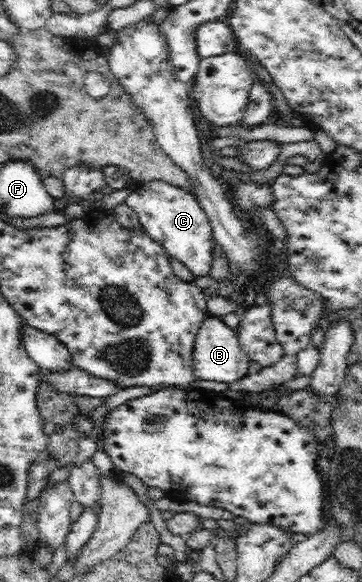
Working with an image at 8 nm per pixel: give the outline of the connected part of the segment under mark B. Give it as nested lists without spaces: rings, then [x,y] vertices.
[[[207,316],[199,327],[193,351],[195,376],[200,380],[235,382],[247,375],[249,355],[242,349],[236,329],[227,326],[220,317]]]

